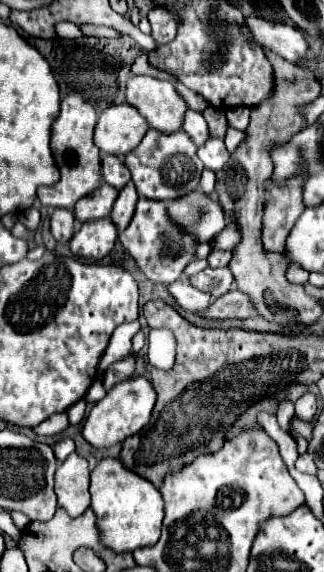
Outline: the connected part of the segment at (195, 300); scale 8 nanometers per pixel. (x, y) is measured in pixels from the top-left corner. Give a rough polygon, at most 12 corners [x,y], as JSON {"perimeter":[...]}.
{"perimeter":[[189,279],[167,285],[179,307],[207,309],[211,295],[195,289]]}

